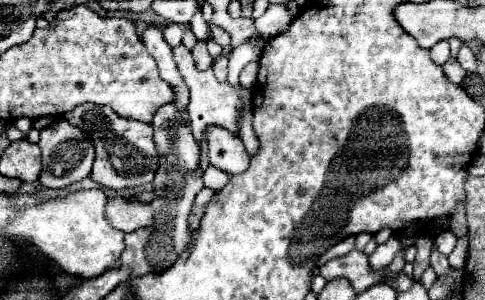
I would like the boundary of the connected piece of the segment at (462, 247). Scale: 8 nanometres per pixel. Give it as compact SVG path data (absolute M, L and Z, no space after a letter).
M468 237L464 239L458 239L454 251L448 255L448 261L454 269L464 269L464 263L466 263L466 253L468 253Z

